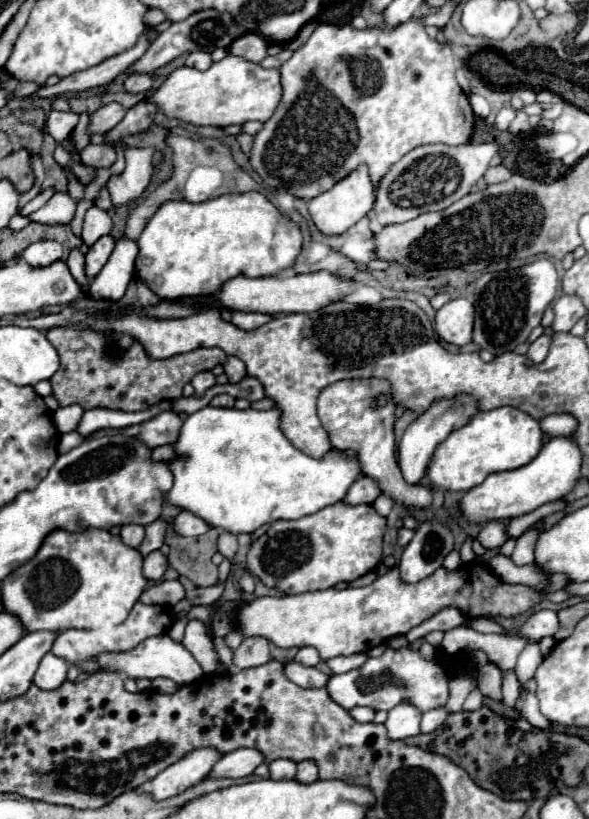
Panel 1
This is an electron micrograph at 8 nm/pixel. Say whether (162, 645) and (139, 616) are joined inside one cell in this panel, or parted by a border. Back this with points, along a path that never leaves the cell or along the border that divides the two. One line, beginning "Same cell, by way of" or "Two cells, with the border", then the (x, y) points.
Two cells, with the border (102, 670), (102, 666), (97, 660), (98, 655), (102, 653), (131, 651), (142, 641), (148, 639), (148, 637), (167, 634)

